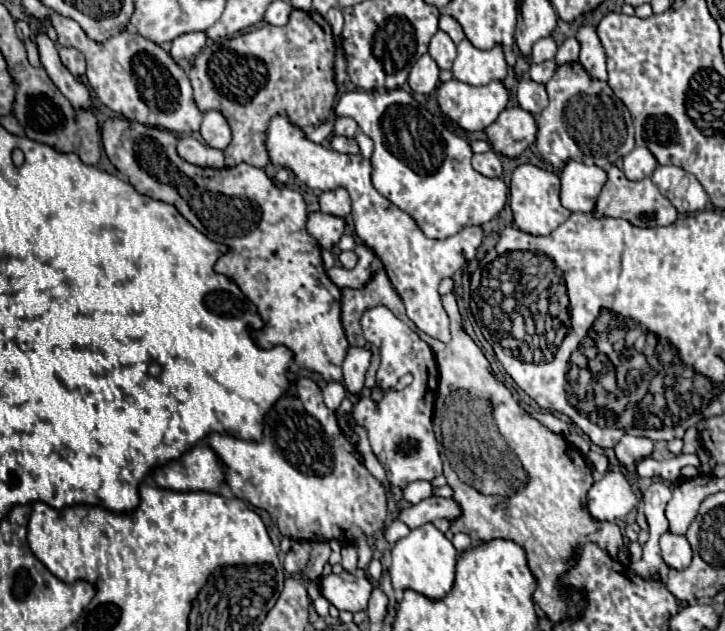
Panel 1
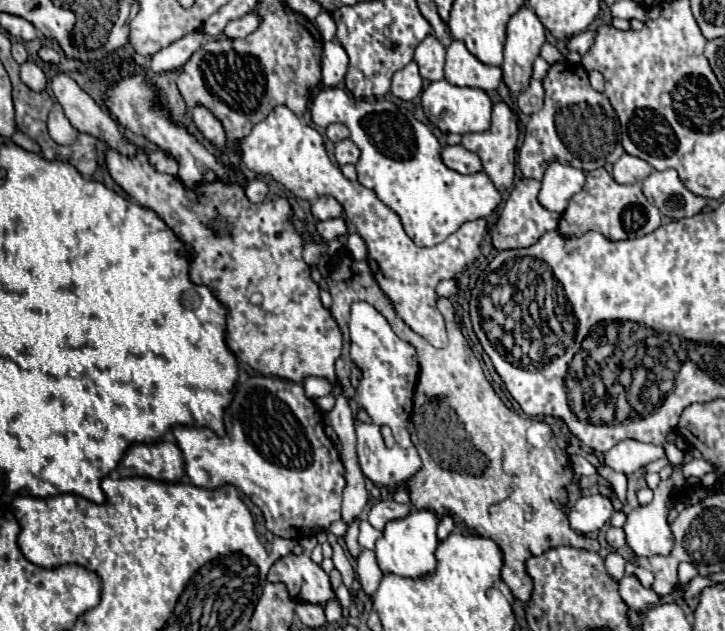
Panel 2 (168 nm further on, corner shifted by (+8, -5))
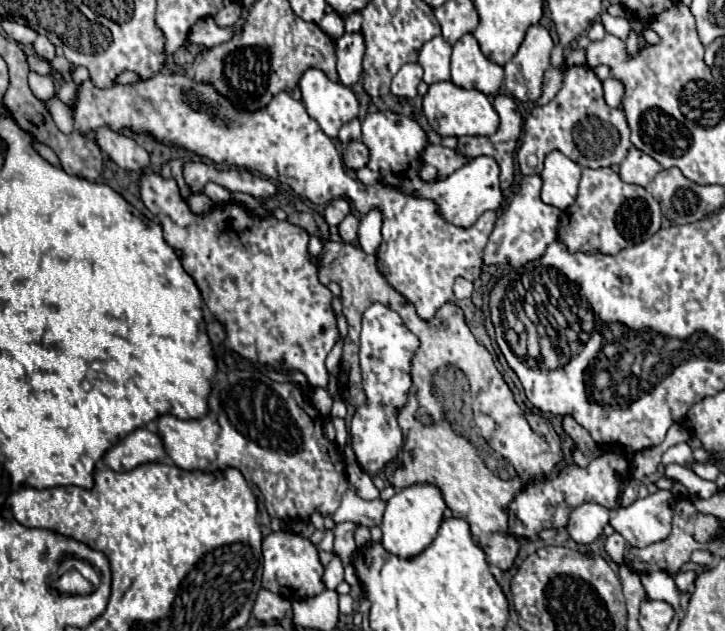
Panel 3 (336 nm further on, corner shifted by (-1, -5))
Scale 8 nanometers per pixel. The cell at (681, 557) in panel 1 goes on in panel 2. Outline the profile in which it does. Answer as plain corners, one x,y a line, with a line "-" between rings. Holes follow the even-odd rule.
654,490
654,498
650,504
638,506
628,512
626,524
624,524
624,534
626,534
626,546
634,554
638,554
638,556
670,554
670,550
674,546
674,536
672,536
670,524
668,524
668,500
670,500
670,496
666,496
664,492
656,494
656,490

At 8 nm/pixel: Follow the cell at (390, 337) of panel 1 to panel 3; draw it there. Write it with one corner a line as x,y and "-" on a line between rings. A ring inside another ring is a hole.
375,302
363,312
363,330
360,333
359,362
367,402
357,408
349,436
359,466
375,476
385,470
389,462
397,460
403,444
403,432
397,422
397,412
405,408
411,390
411,364
419,350
419,340
407,330
399,314

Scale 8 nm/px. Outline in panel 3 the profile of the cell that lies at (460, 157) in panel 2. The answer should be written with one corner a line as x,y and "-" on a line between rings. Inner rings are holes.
427,146
427,150
423,152
423,178
431,180
431,178
437,178
439,174
447,176
451,172
455,172
457,168
469,164
471,158
459,154
457,150
451,150
451,148
445,148
445,146

